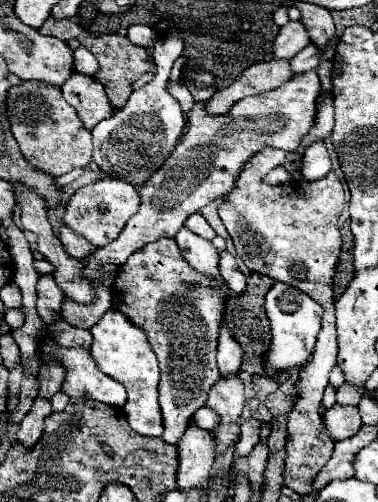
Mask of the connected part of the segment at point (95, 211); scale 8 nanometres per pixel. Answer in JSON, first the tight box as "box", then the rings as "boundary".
{"box":[64,179,140,247],"boundary":[[[102,179],[96,183],[90,183],[74,193],[74,197],[64,207],[64,223],[84,235],[88,241],[92,241],[96,247],[104,247],[106,243],[114,241],[120,231],[124,229],[126,221],[138,211],[140,197],[138,189],[124,181],[124,179]]]}

